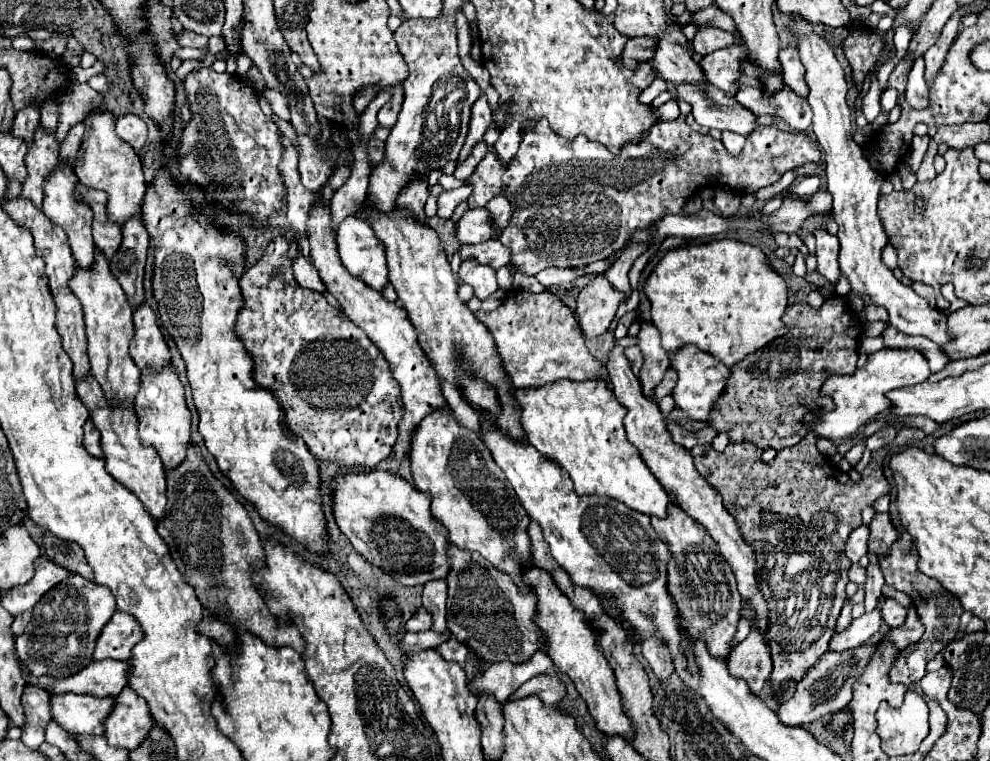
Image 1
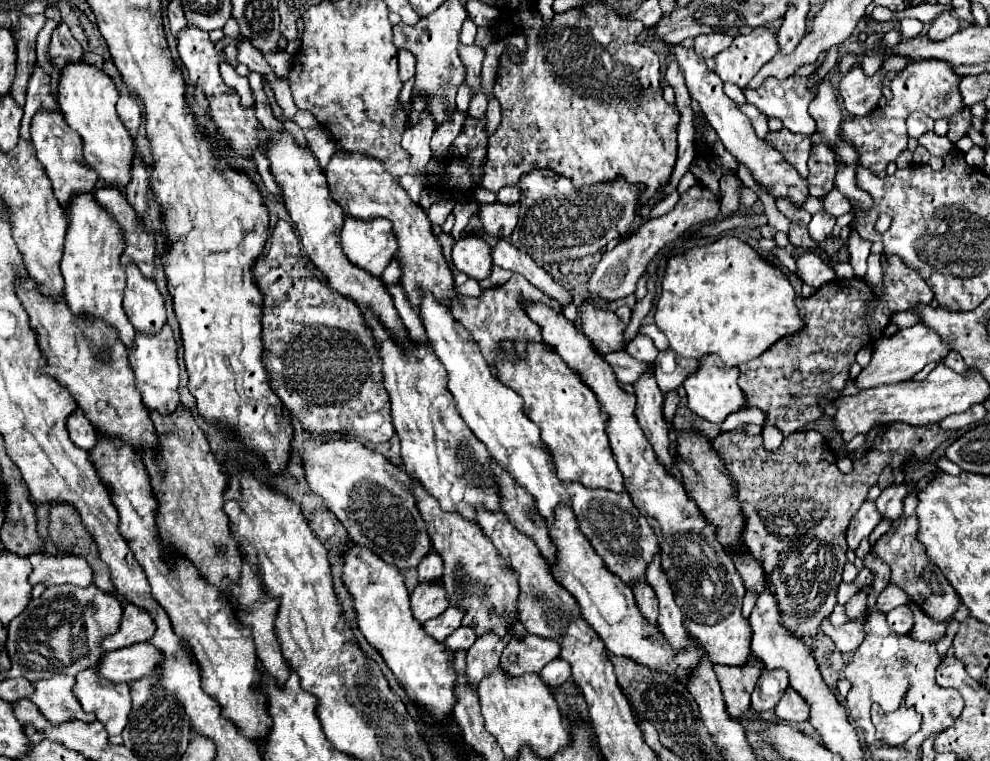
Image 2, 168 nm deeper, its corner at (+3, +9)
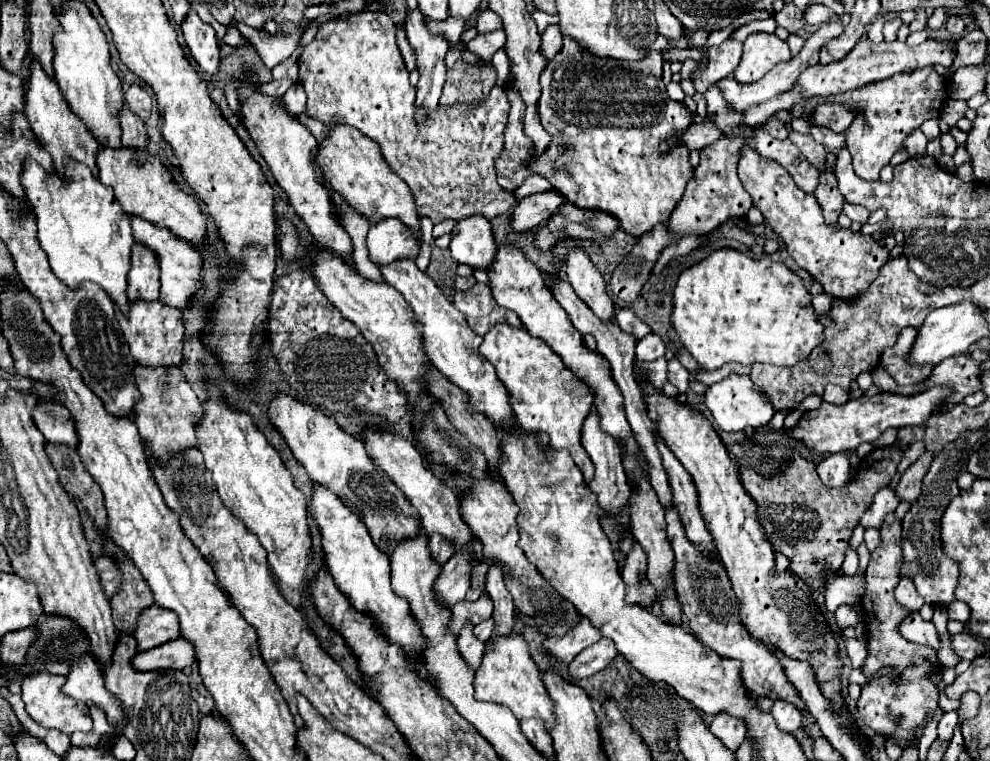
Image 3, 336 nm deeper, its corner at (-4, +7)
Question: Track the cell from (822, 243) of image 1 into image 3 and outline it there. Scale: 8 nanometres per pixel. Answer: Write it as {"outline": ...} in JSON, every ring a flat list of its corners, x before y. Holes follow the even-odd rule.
{"outline":[[827,152,827,162,825,162,825,170,819,174,819,186,815,190,815,198,819,202,819,206,823,208,823,216,825,222,835,224,839,220,841,214,841,206,845,202,845,198,841,198,841,192,837,188,837,180,835,180,835,154]]}

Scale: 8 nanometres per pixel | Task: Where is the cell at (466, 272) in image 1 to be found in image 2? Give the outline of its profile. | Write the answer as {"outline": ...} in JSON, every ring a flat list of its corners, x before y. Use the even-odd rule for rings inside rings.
{"outline":[[468,234,454,242,452,260,460,272,468,274,470,278,484,280,490,276,490,268,492,268,490,252,492,248,480,236]]}

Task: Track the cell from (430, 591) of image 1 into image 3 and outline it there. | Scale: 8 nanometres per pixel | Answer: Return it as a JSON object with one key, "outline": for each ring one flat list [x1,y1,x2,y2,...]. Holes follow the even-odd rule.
{"outline":[[439,534,429,536,429,550,431,550,433,562,437,562,441,566,453,556,453,546,445,538,441,538]]}

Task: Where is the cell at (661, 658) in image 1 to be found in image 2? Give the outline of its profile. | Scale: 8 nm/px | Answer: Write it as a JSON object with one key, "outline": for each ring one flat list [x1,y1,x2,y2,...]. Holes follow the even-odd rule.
{"outline":[[646,580,634,582,632,590,634,590,636,604,638,604,640,612,644,614,644,618,650,620,650,624,656,624,656,618,658,618,658,600,654,596,654,590,648,586]]}

